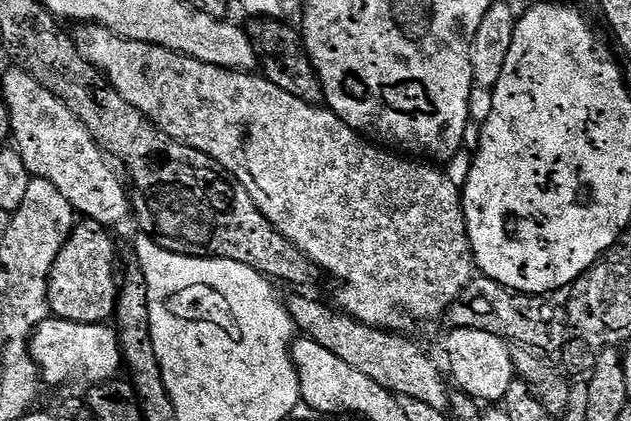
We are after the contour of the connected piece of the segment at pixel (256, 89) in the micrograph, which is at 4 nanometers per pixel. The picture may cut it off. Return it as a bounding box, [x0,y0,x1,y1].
[73,24,477,328]

